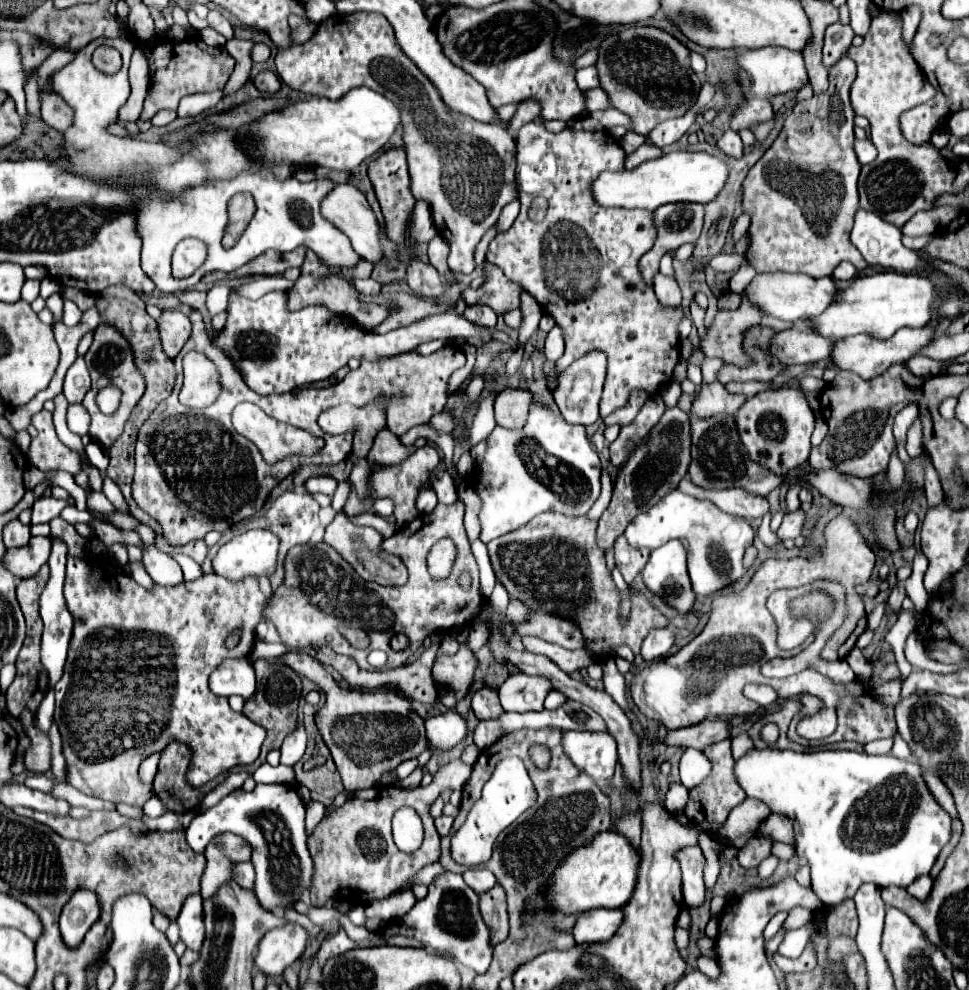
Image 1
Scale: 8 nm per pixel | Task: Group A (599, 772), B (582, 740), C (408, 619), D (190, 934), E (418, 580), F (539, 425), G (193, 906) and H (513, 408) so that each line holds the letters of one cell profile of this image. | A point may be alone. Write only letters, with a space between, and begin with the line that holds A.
A B
C E
D G
F
H

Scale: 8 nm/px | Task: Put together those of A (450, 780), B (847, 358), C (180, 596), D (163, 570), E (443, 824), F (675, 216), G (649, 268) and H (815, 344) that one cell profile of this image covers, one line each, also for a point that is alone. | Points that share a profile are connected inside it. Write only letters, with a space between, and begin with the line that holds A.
A
B
C
D
E
F G
H

